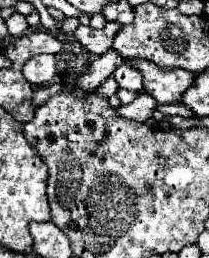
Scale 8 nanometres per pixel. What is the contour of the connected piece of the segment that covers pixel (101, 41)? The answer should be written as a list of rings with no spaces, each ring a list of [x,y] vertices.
[[[107,21],[103,29],[93,29],[89,25],[79,25],[73,35],[89,53],[103,55],[103,53],[107,53],[111,49],[113,37],[117,35],[119,29],[121,29],[121,23]]]

